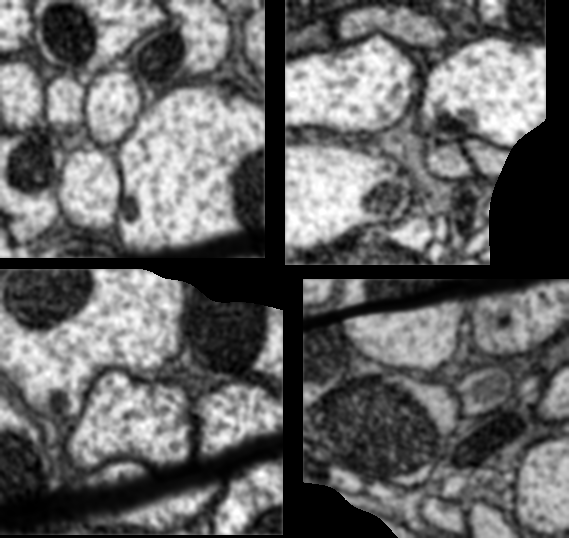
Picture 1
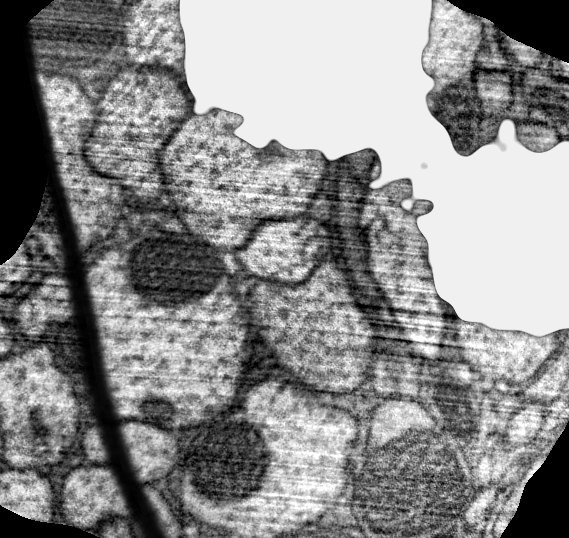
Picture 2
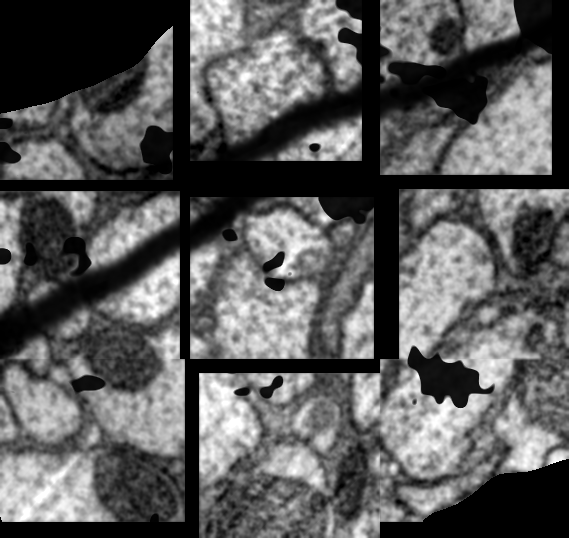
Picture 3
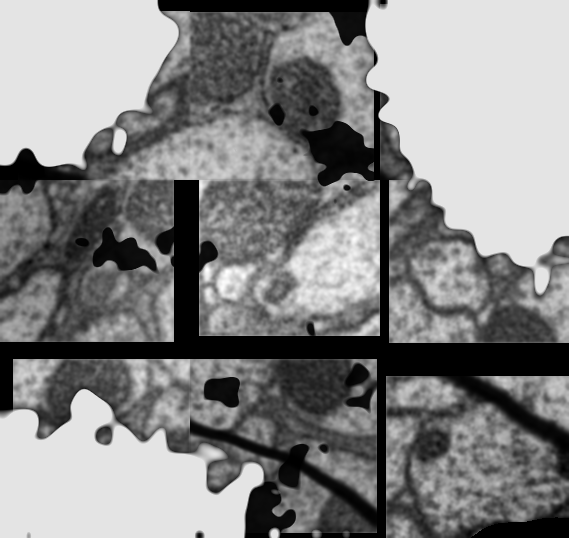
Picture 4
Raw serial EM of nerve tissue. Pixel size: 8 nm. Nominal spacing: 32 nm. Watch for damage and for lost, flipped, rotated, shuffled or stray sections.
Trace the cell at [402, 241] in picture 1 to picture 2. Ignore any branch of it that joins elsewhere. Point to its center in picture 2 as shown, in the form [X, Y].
[536, 145]

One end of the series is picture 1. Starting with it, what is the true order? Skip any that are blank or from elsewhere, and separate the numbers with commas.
1, 4, 3, 2

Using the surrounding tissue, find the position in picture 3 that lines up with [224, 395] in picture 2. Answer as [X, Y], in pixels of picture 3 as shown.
[150, 314]

